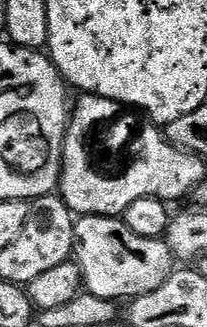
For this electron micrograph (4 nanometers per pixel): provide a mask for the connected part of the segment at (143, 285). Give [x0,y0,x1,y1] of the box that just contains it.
[72,215,176,301]

